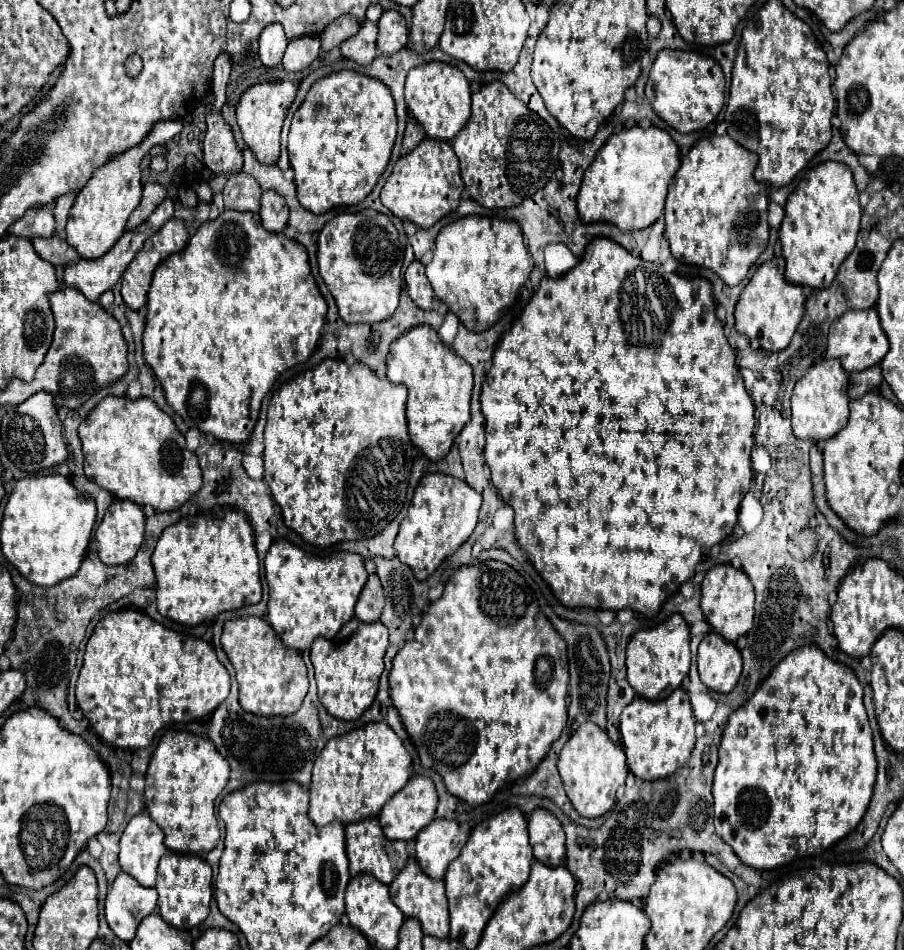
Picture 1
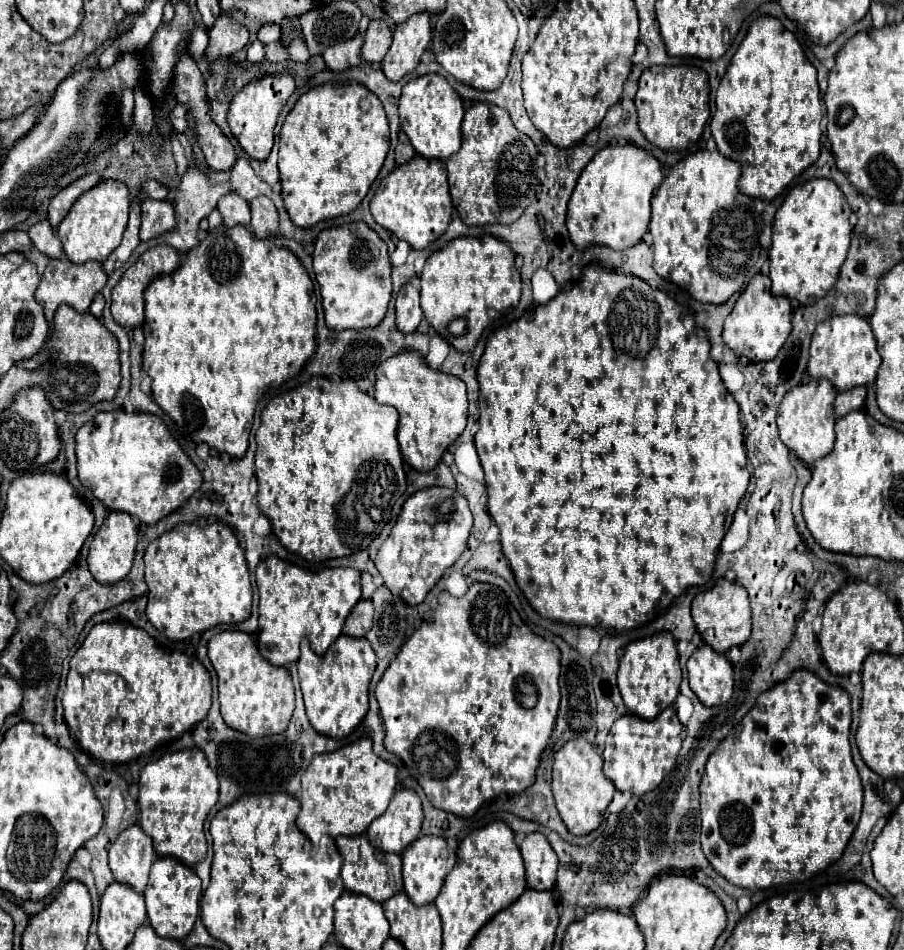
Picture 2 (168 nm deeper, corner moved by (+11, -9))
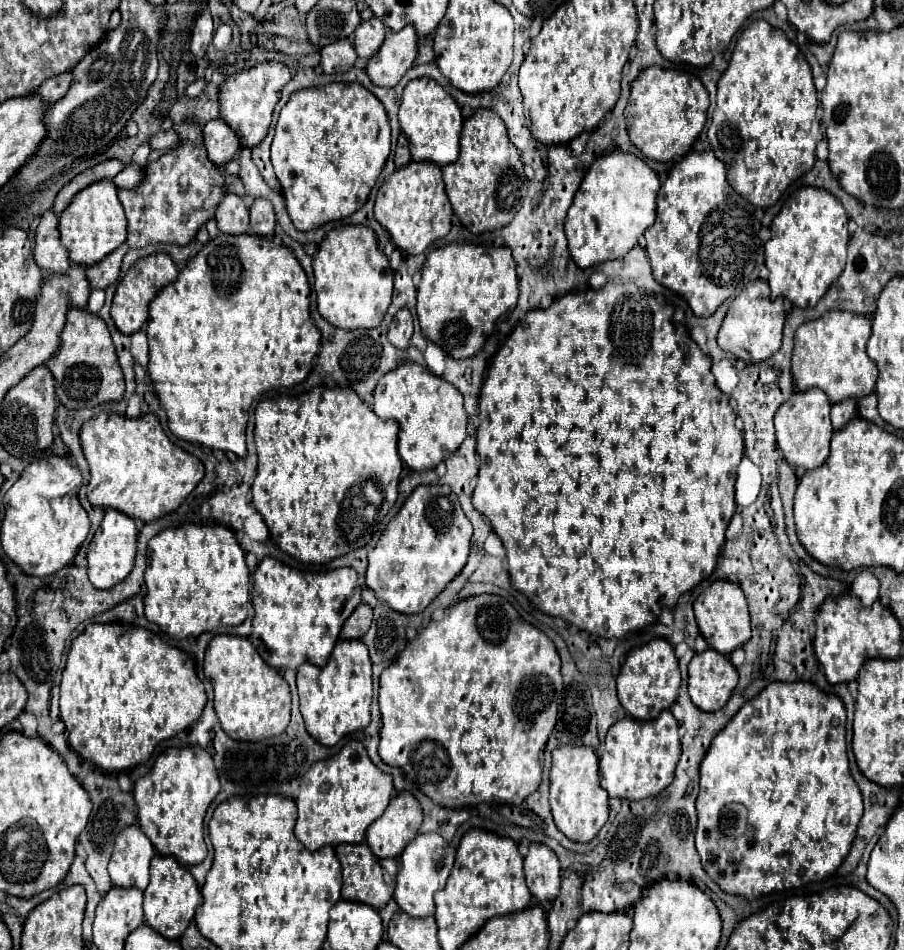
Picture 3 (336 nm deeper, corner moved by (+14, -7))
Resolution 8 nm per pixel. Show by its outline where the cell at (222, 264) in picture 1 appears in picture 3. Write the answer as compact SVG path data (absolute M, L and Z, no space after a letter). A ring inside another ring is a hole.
M220 233L208 241L180 271L178 279L166 285L150 301L148 375L154 383L162 409L168 415L170 431L192 443L210 449L246 455L246 423L252 401L272 387L292 387L306 379L312 359L318 353L320 331L310 317L310 287L306 273L292 249L276 245L258 235Z

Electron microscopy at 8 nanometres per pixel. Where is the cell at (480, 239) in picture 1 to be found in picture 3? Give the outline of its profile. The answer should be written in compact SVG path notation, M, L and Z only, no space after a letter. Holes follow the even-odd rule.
M450 243L432 251L422 267L416 313L422 333L452 359L476 355L492 333L494 321L518 303L516 263L508 247Z

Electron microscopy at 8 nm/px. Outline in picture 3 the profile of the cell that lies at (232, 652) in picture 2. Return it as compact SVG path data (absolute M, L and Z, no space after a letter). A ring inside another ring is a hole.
M216 635L208 649L204 659L204 675L214 687L214 707L216 715L220 719L222 729L238 739L238 741L264 741L268 737L276 737L284 733L284 729L290 723L290 689L286 679L280 675L278 669L266 665L266 661L258 655L254 645L246 637L238 635Z

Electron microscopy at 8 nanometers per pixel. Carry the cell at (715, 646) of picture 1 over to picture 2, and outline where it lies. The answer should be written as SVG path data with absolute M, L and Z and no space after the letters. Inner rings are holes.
M709 645L699 647L687 661L689 687L705 707L715 707L733 695L733 665Z

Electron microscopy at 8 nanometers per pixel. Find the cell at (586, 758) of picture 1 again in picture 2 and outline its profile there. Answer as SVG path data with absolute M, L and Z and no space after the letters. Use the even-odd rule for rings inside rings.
M571 739L555 753L551 789L557 803L557 811L573 835L587 835L595 831L601 825L607 805L611 803L615 793L613 783L603 775L601 755L585 739Z

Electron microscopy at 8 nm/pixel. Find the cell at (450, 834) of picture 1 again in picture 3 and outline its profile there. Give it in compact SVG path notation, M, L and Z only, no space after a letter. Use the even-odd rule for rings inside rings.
M424 833L418 835L400 855L400 871L396 879L396 891L394 899L398 907L412 915L412 917L428 917L434 915L434 893L444 889L450 871L454 865L454 847L450 845L450 861L448 861L448 843L438 835L438 833Z

